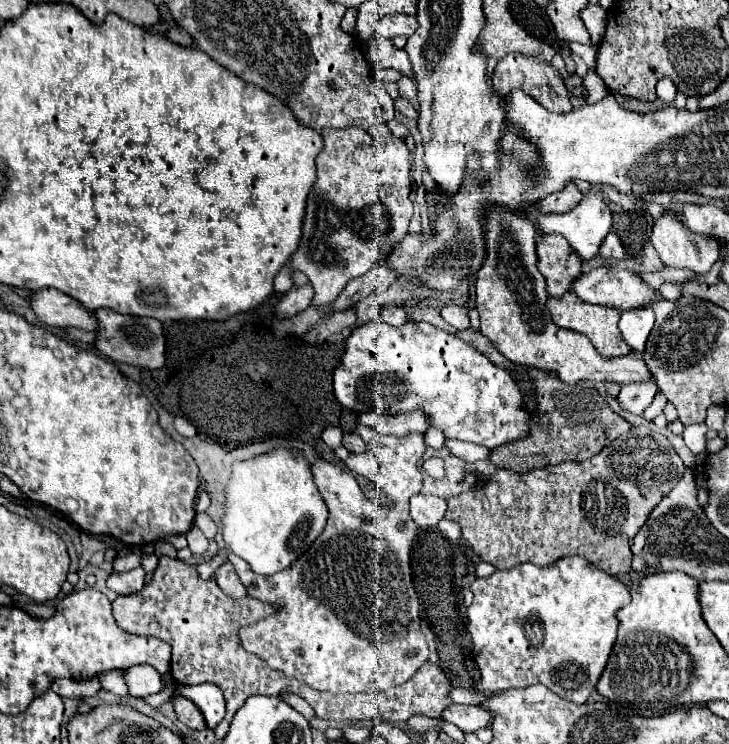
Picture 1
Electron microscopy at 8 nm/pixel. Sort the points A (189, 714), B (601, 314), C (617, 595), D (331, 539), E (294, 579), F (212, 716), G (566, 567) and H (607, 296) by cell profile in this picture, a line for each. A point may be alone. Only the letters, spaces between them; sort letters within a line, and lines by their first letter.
A
B
C G
D E
F
H

